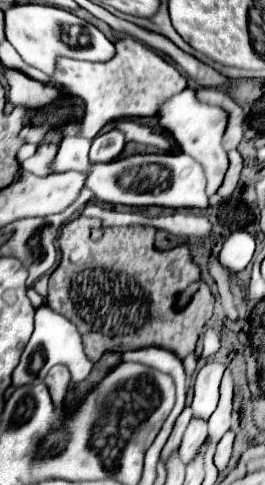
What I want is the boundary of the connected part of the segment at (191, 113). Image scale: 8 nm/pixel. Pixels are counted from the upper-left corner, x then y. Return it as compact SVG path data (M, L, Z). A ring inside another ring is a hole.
M187 87L185 91L171 97L161 109L159 109L159 125L167 129L183 153L191 155L195 161L203 165L203 171L207 175L207 195L217 193L221 187L221 181L225 179L225 173L229 169L229 157L223 149L223 133L227 129L227 113L217 105L207 105L195 97L195 89Z

